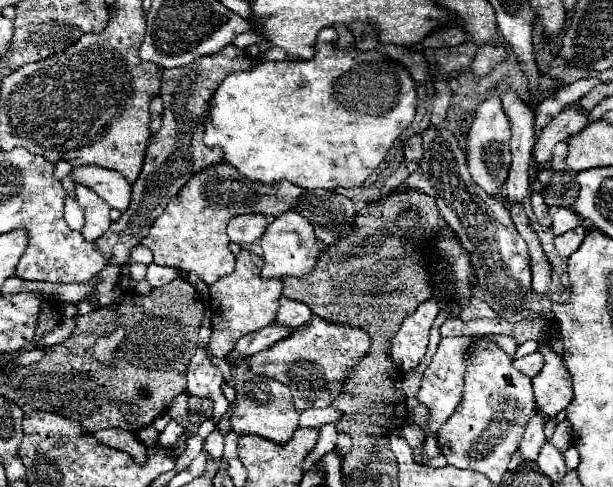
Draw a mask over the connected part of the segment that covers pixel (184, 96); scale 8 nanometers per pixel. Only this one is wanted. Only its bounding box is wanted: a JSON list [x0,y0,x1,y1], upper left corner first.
[94,44,252,266]

